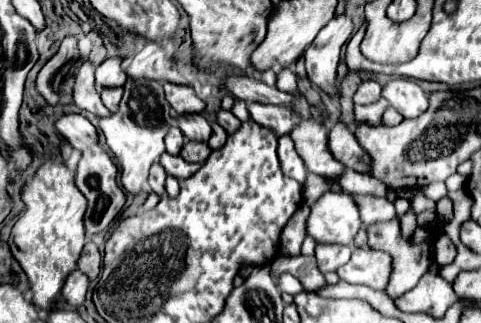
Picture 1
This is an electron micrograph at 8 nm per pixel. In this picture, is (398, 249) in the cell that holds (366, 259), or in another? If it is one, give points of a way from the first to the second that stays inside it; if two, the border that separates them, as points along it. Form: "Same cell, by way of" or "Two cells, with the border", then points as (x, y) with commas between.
Two cells, with the border (367, 245), (372, 250), (387, 252), (392, 257), (392, 275), (390, 276), (385, 291)

